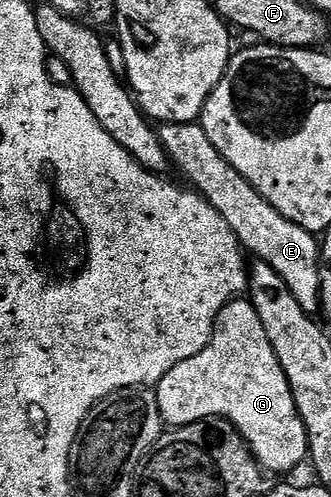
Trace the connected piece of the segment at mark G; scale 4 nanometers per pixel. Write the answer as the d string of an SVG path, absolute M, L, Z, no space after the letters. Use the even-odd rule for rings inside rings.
M248 298L232 299L214 321L209 344L195 353L195 357L179 361L171 373L159 380L155 390L162 420L170 428L186 427L204 419L226 419L235 425L253 452L253 458L266 472L293 471L309 459L309 434L299 417L291 385L287 385L283 365L279 365L279 357L275 357L275 349L271 349L271 340L263 329L263 321L259 321L259 313L255 313L255 305Z

